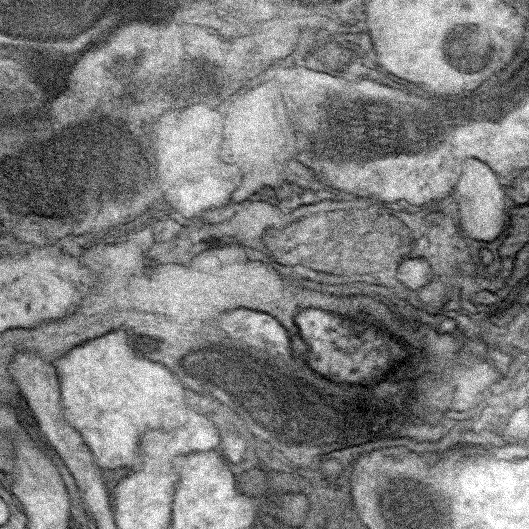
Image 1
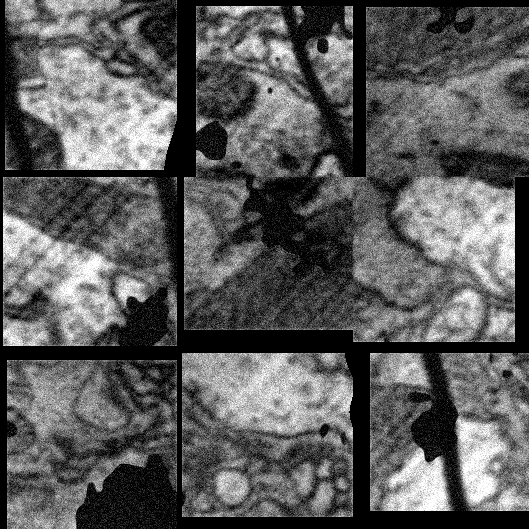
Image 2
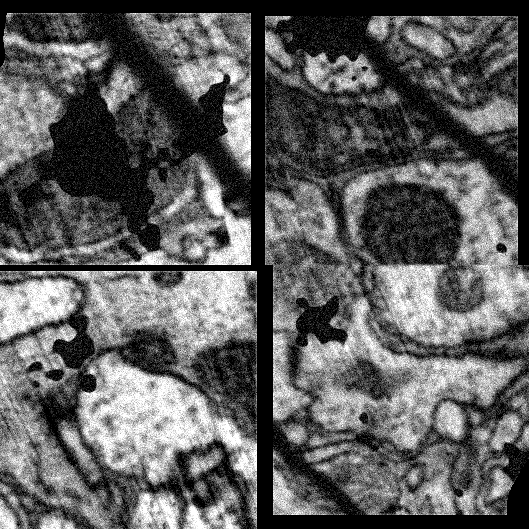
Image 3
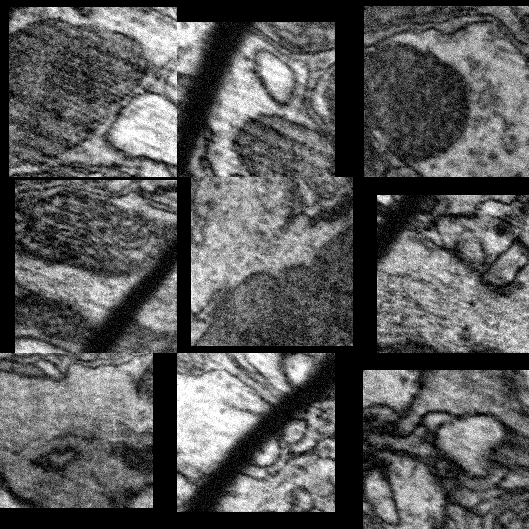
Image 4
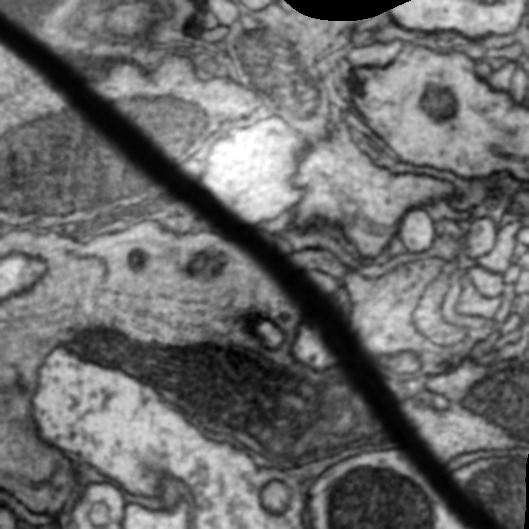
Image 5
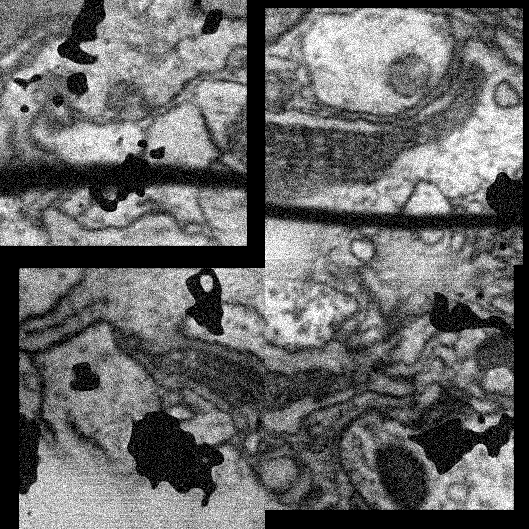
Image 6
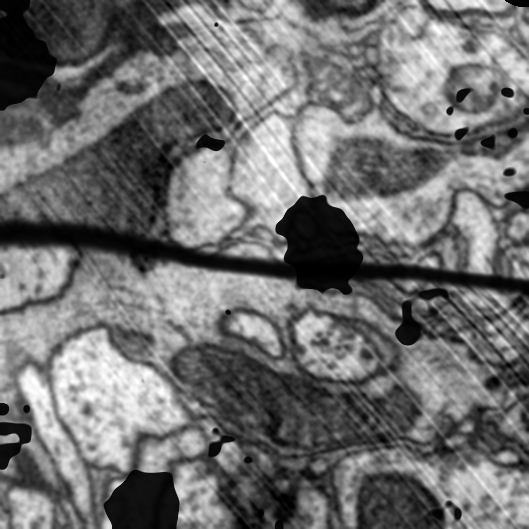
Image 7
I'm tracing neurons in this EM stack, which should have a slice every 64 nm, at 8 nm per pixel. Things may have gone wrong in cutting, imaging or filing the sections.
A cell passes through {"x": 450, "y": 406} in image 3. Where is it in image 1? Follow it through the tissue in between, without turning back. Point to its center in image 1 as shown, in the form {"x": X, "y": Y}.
{"x": 481, "y": 201}

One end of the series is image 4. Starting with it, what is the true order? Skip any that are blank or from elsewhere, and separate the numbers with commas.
4, 2, 5, 3, 7, 1, 6

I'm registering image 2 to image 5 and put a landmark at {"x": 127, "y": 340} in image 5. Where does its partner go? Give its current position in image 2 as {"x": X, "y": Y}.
{"x": 506, "y": 163}

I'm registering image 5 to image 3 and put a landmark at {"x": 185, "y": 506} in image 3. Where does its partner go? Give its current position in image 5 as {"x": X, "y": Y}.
{"x": 129, "y": 501}

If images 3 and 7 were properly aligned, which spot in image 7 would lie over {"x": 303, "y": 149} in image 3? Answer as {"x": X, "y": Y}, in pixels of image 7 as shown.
{"x": 293, "y": 429}

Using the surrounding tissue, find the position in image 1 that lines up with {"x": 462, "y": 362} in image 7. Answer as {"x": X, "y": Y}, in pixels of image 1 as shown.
{"x": 471, "y": 361}

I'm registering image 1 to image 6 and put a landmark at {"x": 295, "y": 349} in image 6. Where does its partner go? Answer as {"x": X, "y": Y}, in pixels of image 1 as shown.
{"x": 347, "y": 387}

